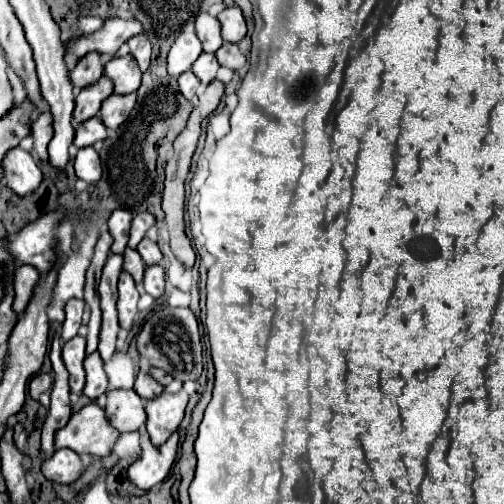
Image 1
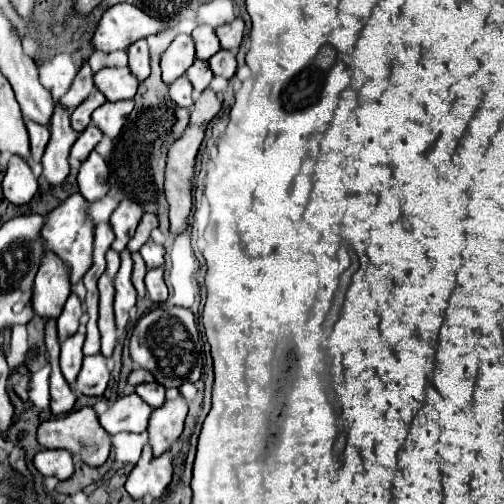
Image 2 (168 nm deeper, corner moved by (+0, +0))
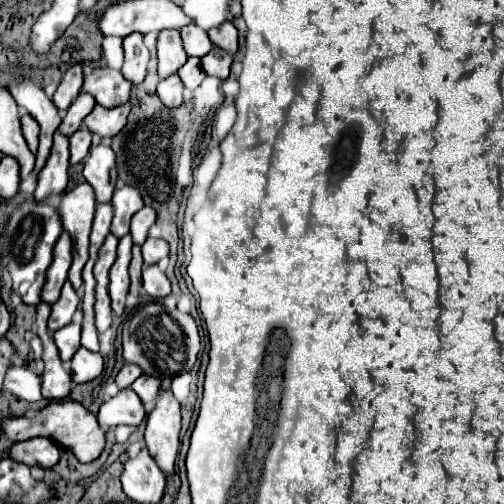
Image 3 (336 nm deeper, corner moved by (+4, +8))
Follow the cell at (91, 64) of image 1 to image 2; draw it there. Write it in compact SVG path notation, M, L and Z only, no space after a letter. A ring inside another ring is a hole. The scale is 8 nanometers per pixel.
M84 62L82 64L82 68L80 68L80 72L76 74L76 78L74 78L74 82L72 82L72 86L70 86L70 90L60 98L60 102L66 106L66 108L76 108L82 100L86 100L88 96L90 96L90 92L94 90L94 72L92 72L92 68L90 68L90 64L88 62Z

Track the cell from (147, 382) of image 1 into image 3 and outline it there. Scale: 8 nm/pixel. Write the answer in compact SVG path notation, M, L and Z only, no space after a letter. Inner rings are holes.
M142 374L142 376L132 384L132 390L140 396L140 400L142 400L144 404L148 404L148 402L156 400L158 394L160 394L160 380L154 378L154 376Z

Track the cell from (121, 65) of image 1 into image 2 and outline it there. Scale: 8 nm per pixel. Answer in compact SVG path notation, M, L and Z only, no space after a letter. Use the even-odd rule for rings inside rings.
M128 66L124 68L102 68L94 74L96 88L106 94L106 100L130 100L138 90L138 78L130 72Z

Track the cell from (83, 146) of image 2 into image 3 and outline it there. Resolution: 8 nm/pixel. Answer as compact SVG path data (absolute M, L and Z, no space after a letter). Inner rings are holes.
M84 126L70 136L70 164L72 166L78 164L88 154L90 142L92 142L92 132Z

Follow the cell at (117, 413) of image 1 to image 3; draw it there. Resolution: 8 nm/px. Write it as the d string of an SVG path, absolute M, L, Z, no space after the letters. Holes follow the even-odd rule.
M132 388L120 390L114 398L104 402L98 412L98 422L110 428L120 424L138 426L142 420L144 420L144 404Z

